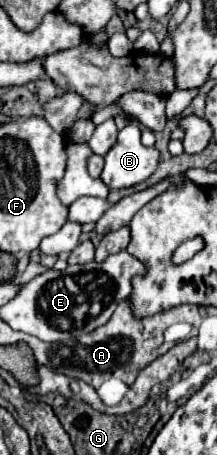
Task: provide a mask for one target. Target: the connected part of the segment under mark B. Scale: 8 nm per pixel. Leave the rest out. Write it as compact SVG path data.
M129 123L119 131L117 143L105 155L101 181L109 189L127 189L149 179L159 163L159 151L141 143L141 131Z

